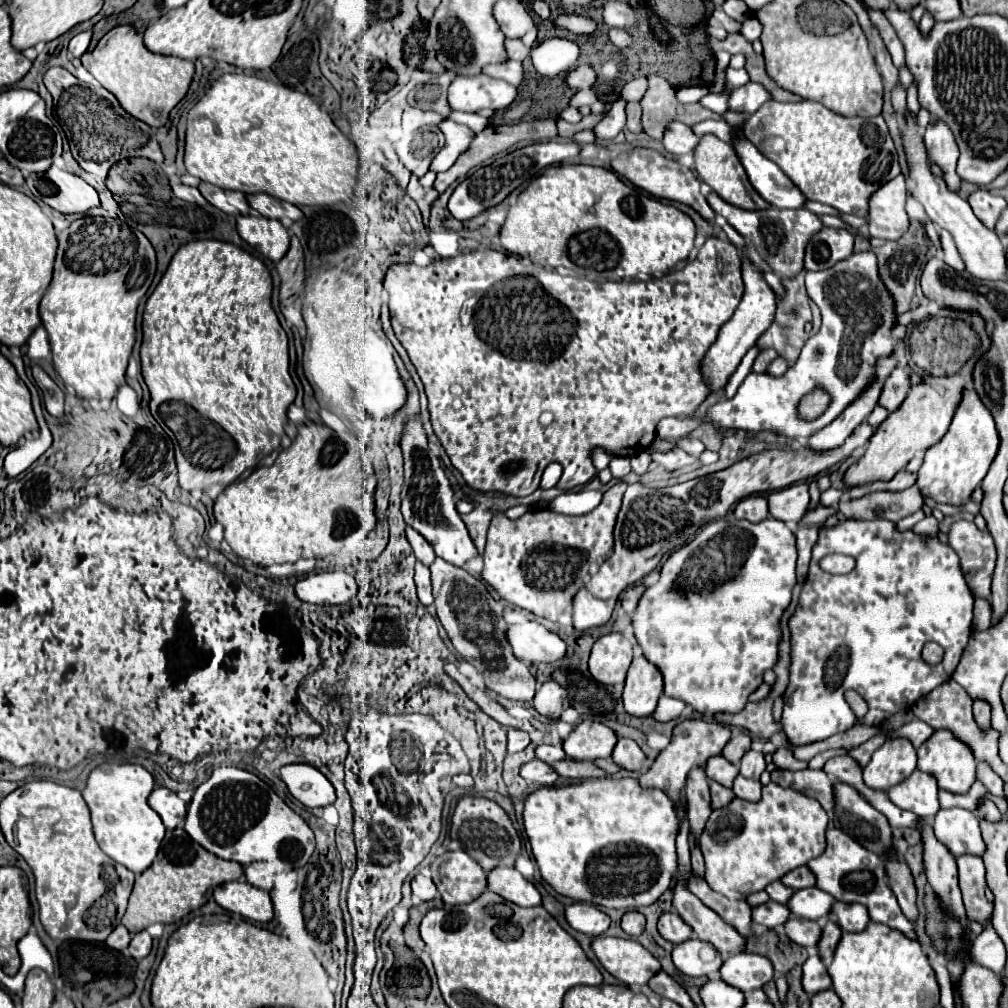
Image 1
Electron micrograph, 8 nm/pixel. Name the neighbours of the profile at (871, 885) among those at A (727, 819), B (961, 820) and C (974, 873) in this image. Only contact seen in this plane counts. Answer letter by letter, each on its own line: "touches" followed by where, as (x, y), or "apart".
A: touches (824, 849)
B: apart
C: apart

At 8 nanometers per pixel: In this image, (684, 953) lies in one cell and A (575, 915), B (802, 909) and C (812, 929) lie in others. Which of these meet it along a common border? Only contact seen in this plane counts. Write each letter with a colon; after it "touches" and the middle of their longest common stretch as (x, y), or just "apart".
A: apart
B: apart
C: apart

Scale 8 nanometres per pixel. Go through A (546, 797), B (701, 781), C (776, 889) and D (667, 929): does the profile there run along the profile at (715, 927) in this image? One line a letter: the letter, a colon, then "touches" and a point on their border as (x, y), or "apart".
A: touches (676, 849)
B: touches (689, 827)
C: apart
D: touches (684, 921)

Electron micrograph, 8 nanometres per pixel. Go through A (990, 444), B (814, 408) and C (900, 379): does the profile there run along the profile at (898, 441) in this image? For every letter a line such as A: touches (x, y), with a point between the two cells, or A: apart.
A: touches (951, 420)
B: apart
C: touches (902, 401)

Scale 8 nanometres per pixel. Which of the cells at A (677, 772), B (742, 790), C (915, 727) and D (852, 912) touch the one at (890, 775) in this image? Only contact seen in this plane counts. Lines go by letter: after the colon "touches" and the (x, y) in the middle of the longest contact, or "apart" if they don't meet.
A: apart
B: apart
C: touches (904, 737)
D: apart

